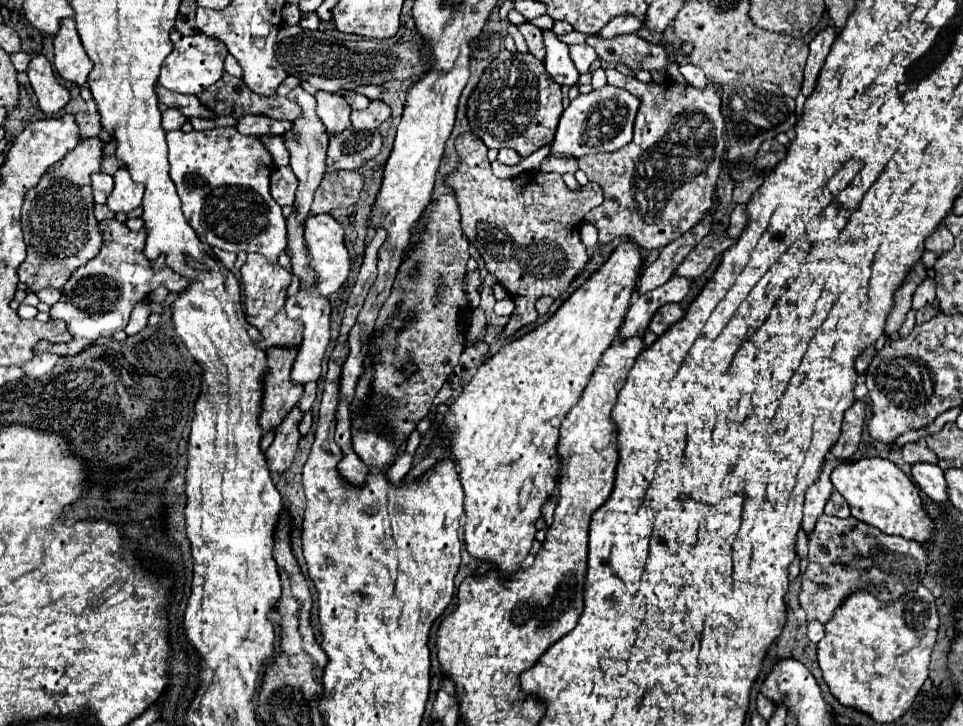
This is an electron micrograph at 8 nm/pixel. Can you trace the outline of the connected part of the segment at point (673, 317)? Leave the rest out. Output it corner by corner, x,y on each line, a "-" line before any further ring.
664,304
654,314
654,318
650,320
650,332
662,336
672,324
676,324
678,320
682,320
682,316
684,316
684,310
680,308
680,304

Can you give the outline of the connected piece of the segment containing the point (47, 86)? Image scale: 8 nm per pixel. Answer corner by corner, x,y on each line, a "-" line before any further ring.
42,54
34,56
26,73
30,87
38,98
38,106
44,114
56,114
68,104
70,94
64,86
60,86
58,78
54,76
52,64
48,62
46,56

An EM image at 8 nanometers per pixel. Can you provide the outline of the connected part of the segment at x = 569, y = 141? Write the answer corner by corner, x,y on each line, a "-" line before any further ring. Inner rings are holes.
602,86
590,94
580,94
560,116
552,152
580,158
584,154
614,152
632,140
632,126
638,112
638,98
616,86

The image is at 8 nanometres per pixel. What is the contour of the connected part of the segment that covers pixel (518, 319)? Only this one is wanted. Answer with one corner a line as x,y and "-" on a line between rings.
470,132
456,138
456,150
460,166
446,178
446,184
458,194
466,238
482,254
486,270
496,276
516,304
502,334
512,336
518,328
538,318
534,304
542,294
560,296
572,278
584,270
590,258
578,228
586,210
602,204
602,190
594,182
570,190
560,174
546,172
524,172
516,178
502,180
490,168
486,158
488,148

